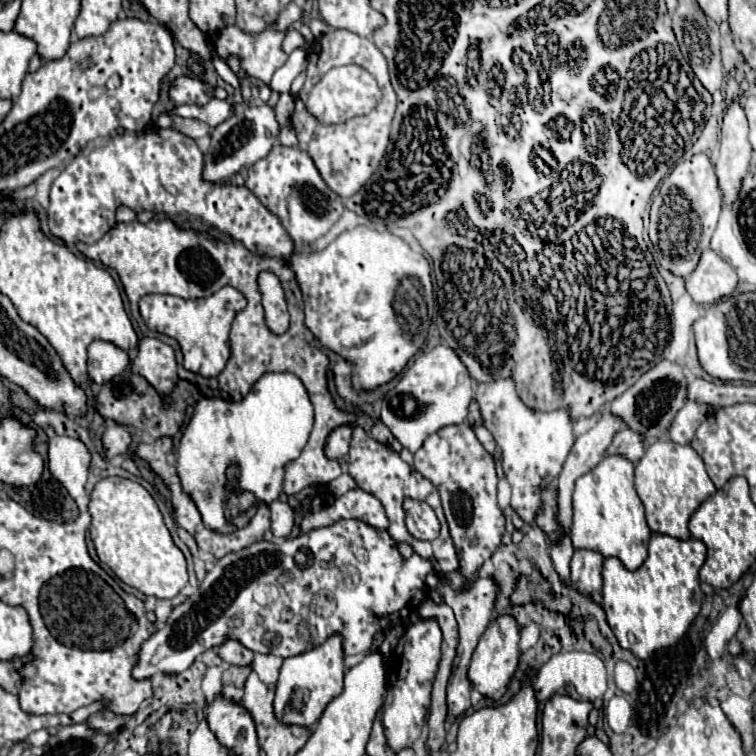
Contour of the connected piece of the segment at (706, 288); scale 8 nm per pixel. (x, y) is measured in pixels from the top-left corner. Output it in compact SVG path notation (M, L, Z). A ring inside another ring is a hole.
M705 250L695 272L685 280L685 286L695 302L713 304L733 294L737 282L739 278L735 268L713 250Z

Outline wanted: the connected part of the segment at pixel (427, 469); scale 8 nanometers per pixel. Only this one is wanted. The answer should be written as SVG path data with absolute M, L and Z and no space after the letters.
M461 422L431 434L413 458L415 470L431 480L441 494L443 512L459 554L459 570L467 582L473 582L479 566L491 558L505 532L505 518L497 506L497 474L493 456L479 444L471 424Z

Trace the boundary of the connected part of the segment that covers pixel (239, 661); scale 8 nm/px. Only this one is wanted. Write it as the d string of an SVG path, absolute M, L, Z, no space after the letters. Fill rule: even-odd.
M227 640L225 644L219 646L219 656L221 660L233 664L233 666L251 666L253 664L253 652L243 648L237 640Z

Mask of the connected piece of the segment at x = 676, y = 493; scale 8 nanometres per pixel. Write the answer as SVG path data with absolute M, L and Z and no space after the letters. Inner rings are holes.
M671 440L653 442L645 456L635 466L635 490L645 506L647 524L651 532L661 532L677 540L689 540L687 522L691 514L705 502L717 488L707 476L701 456L691 446L681 446Z

